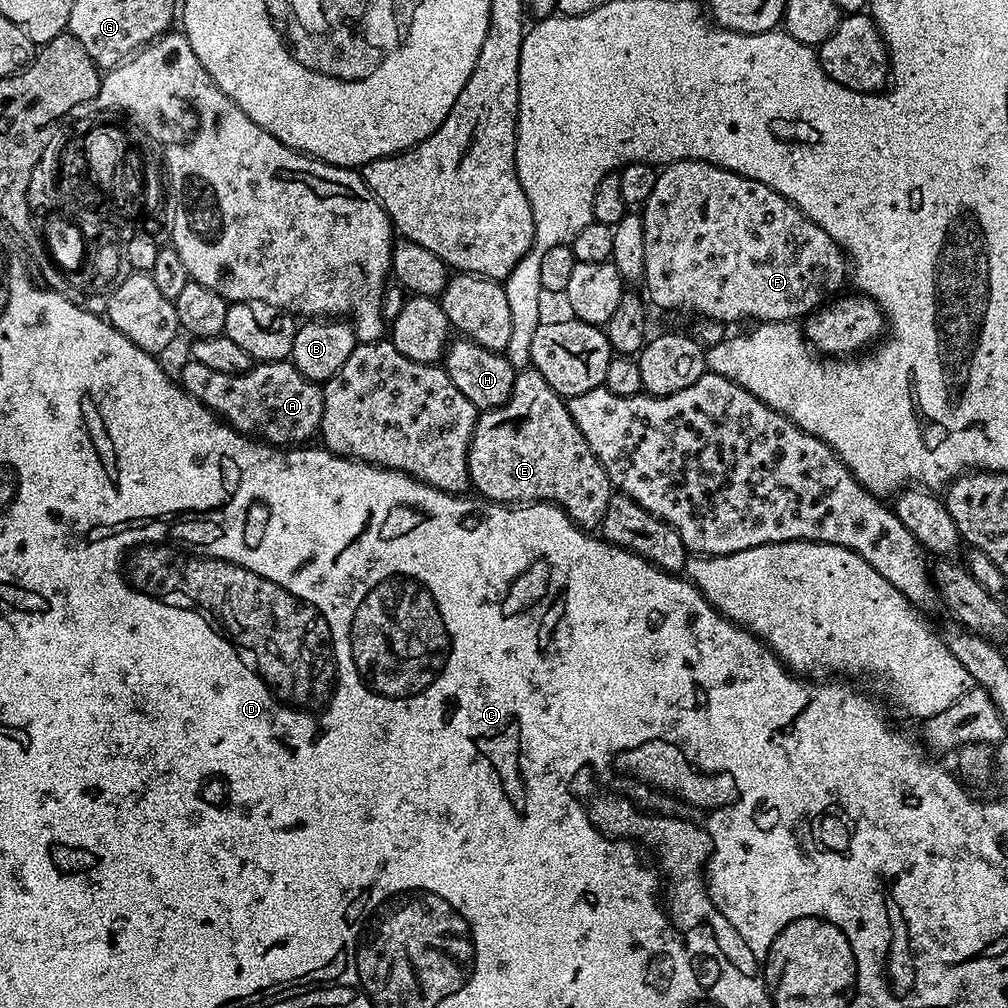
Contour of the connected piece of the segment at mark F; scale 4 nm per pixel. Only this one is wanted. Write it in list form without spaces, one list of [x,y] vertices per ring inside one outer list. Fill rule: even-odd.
[[[680,160],[676,164],[667,165],[660,172],[658,182],[654,182],[654,191],[642,206],[642,215],[646,234],[646,266],[642,284],[643,287],[648,287],[647,299],[660,308],[667,306],[669,292],[672,296],[680,296],[676,300],[678,307],[685,308],[688,312],[697,312],[700,316],[709,316],[712,320],[752,320],[751,322],[790,320],[796,322],[807,317],[808,313],[816,311],[829,298],[835,297],[843,289],[840,287],[843,286],[844,279],[847,281],[850,276],[850,261],[844,249],[838,246],[838,242],[834,242],[834,238],[830,238],[830,234],[826,234],[826,230],[822,230],[822,226],[810,222],[810,218],[806,218],[802,210],[798,210],[786,198],[782,198],[782,194],[770,190],[770,186],[720,168],[717,164],[710,164],[707,160]]]

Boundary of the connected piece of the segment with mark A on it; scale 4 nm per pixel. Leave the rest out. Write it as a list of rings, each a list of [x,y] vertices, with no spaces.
[[[189,359],[187,363],[188,365],[181,370],[180,376],[178,375],[180,387],[185,388],[191,394],[192,399],[202,402],[237,432],[251,434],[263,443],[277,446],[300,446],[311,441],[308,439],[319,433],[324,405],[324,389],[317,381],[307,380],[292,365],[291,359],[256,362],[246,374],[221,374],[219,370],[210,370],[210,366],[202,366],[202,362],[193,359]]]

